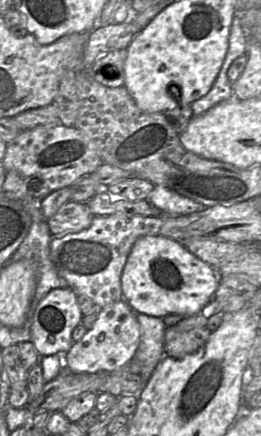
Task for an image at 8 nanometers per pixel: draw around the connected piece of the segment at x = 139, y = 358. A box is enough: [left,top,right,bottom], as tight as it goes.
[120,313,167,385]

